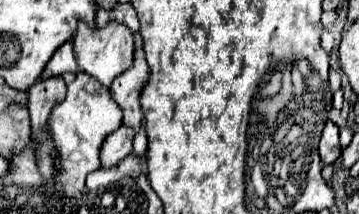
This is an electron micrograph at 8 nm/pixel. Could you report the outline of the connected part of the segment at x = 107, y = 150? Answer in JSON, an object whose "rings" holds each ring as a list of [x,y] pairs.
{"rings":[[[121,126],[117,132],[113,132],[101,148],[101,166],[115,166],[117,162],[121,162],[125,156],[131,154],[133,150],[133,136],[135,130],[129,126]]]}

